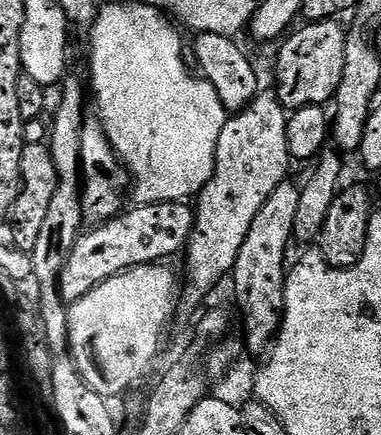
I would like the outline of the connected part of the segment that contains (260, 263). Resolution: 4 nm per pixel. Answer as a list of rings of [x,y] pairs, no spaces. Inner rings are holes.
[[[285,179],[282,184],[262,203],[262,211],[254,217],[250,225],[250,232],[246,235],[246,243],[238,251],[238,259],[234,263],[230,274],[230,282],[236,288],[236,301],[244,312],[244,337],[248,340],[248,349],[252,353],[267,354],[274,342],[280,336],[280,329],[284,326],[284,284],[288,281],[290,260],[288,261],[288,244],[293,244],[294,219],[298,216],[298,203],[301,186],[295,185],[292,179]]]

